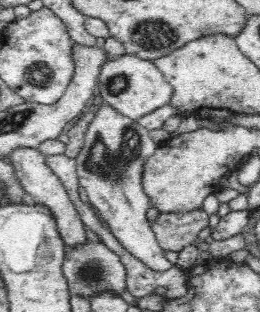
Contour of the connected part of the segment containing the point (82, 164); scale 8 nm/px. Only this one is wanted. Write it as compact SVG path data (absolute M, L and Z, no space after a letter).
M101 104L95 110L84 135L84 145L76 158L78 184L87 192L91 206L109 225L110 232L127 252L155 272L169 270L171 264L163 255L155 233L147 221L149 197L141 187L141 170L145 160L159 145L153 141L149 131L132 118L123 116L118 110Z

